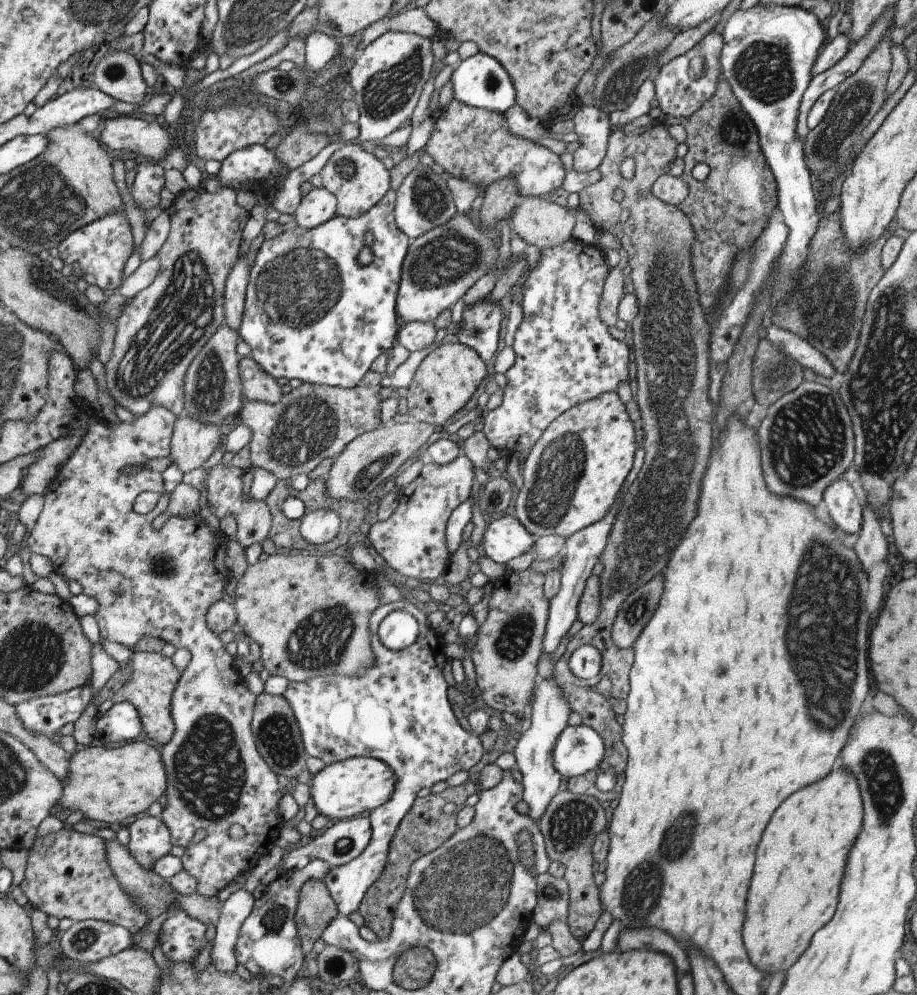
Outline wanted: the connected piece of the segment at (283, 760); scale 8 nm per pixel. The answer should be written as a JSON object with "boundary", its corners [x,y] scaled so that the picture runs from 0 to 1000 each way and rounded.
{"boundary":[[[290,695],[280,698],[276,708],[273,734],[282,760],[287,762],[287,766],[293,770],[298,778],[314,782],[316,786],[336,790],[339,788],[340,776],[335,774],[333,768],[336,759],[333,758],[320,714],[315,712],[313,704],[308,698],[297,698]]]}

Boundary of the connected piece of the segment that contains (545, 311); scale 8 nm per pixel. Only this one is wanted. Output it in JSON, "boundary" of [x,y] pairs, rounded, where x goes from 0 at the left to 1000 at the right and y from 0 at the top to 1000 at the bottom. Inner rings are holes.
{"boundary":[[[623,238],[607,247],[589,251],[588,261],[574,271],[573,279],[564,286],[570,322],[568,326],[563,326],[558,347],[561,364],[550,375],[551,389],[547,391],[546,406],[538,412],[527,413],[521,431],[539,448],[553,452],[554,456],[564,456],[567,469],[594,429],[612,414],[658,394],[671,394],[673,386],[684,380],[686,352],[679,343],[673,343],[664,337],[663,328],[653,320],[653,297],[664,273],[658,265],[655,254],[647,245],[638,245]]]}

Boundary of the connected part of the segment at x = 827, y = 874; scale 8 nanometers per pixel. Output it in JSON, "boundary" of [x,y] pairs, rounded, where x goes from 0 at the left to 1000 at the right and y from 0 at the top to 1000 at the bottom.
{"boundary":[[[913,762],[902,780],[858,800],[841,818],[823,854],[810,929],[810,949],[826,973],[858,975],[889,935],[906,925],[921,860],[939,832],[939,816],[935,786]]]}

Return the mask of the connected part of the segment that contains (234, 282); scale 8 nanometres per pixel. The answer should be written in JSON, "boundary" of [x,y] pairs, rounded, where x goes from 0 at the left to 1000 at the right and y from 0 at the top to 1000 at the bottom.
{"boundary":[[[269,259],[256,260],[244,283],[243,314],[244,324],[252,332],[261,336],[263,318],[265,318],[266,294],[272,281],[272,265]]]}

